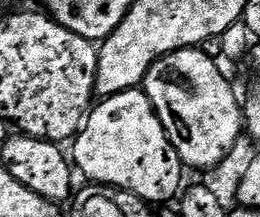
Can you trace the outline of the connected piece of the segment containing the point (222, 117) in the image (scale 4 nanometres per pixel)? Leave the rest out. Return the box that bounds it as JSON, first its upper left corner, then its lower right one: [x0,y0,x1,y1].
[142,46,242,169]

